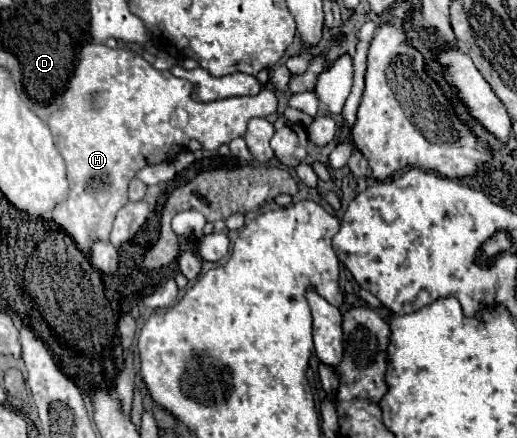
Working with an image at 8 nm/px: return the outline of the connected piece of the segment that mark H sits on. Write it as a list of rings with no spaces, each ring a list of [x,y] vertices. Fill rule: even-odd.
[[[86,43],[82,47],[80,61],[62,97],[62,109],[68,111],[68,117],[50,121],[56,147],[66,161],[70,181],[68,197],[52,209],[52,219],[74,239],[80,251],[90,253],[96,241],[108,243],[114,217],[128,203],[128,183],[142,167],[174,161],[176,155],[188,147],[190,139],[198,139],[204,149],[214,151],[220,145],[242,137],[248,119],[268,117],[276,111],[274,91],[266,91],[266,87],[254,97],[228,97],[212,103],[194,101],[190,91],[190,81],[178,79],[170,71],[156,71],[148,61],[132,55],[128,49],[110,49],[96,43]]]

